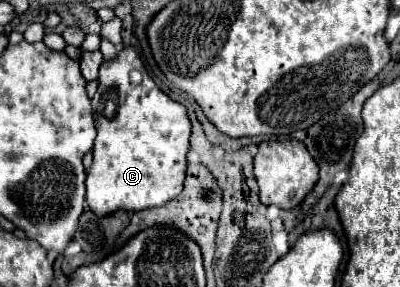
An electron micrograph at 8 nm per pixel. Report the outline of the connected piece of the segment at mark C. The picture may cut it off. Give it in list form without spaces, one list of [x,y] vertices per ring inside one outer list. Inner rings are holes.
[[[123,47],[115,59],[103,61],[99,67],[99,87],[93,95],[91,103],[93,115],[97,123],[97,136],[93,147],[93,165],[87,171],[87,205],[99,217],[113,213],[115,209],[125,211],[141,211],[149,207],[159,207],[171,199],[175,199],[183,191],[185,169],[187,169],[187,153],[191,139],[191,121],[187,115],[187,107],[173,101],[165,95],[155,81],[149,77],[139,53],[135,47]]]

